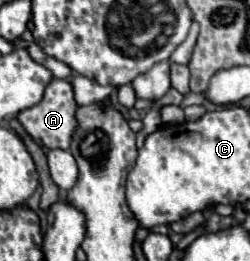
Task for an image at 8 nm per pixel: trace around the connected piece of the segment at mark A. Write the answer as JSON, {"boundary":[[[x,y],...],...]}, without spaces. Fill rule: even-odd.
{"boundary":[[[52,78],[50,84],[44,90],[44,98],[36,104],[30,106],[22,112],[18,112],[16,120],[22,124],[22,128],[44,148],[54,150],[54,148],[62,148],[68,150],[70,142],[72,142],[72,134],[76,132],[76,102],[74,102],[74,94],[72,94],[72,84],[68,80],[58,80]]]}

